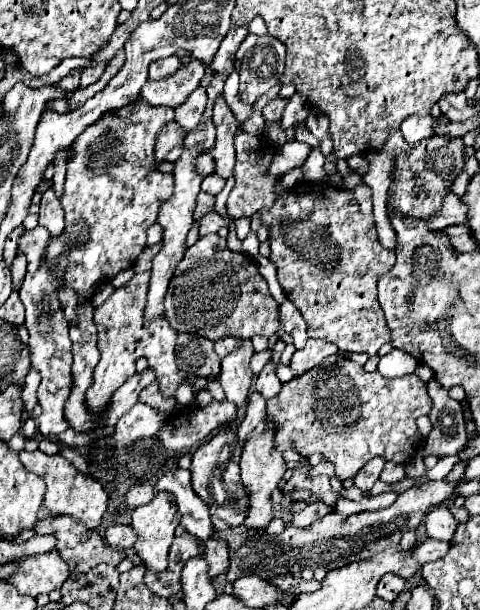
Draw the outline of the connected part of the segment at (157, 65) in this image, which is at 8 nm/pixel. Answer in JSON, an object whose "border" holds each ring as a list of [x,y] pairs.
{"border":[[[177,56],[173,58],[165,58],[165,60],[157,60],[149,66],[149,78],[151,80],[163,80],[173,76],[177,70],[181,68],[181,60]]]}

